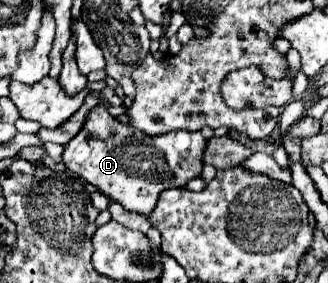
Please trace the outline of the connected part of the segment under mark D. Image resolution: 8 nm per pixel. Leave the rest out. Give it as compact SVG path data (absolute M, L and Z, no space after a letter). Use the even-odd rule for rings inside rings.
M98 104L90 110L82 130L64 146L62 162L72 172L94 184L114 202L130 212L148 214L156 206L158 194L168 188L182 188L188 180L198 178L202 170L204 136L200 132L168 132L168 136L144 136L120 124L108 110Z

